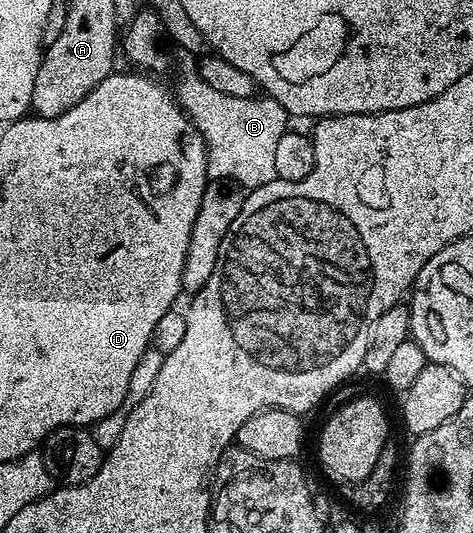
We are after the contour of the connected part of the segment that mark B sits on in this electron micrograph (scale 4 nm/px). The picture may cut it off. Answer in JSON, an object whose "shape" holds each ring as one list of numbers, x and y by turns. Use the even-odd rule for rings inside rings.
{"shape":[[182,56,178,62,178,79,172,85,172,93,178,100,183,112,188,115,190,122,198,129,204,144,206,145,206,177,210,180,225,180,236,182,243,188,263,186,276,179,276,143,280,136,287,133,288,115,286,109,274,98,255,96,241,98,240,96,227,96,225,92,219,92,212,88,198,75,198,67,195,59,190,56]]}

